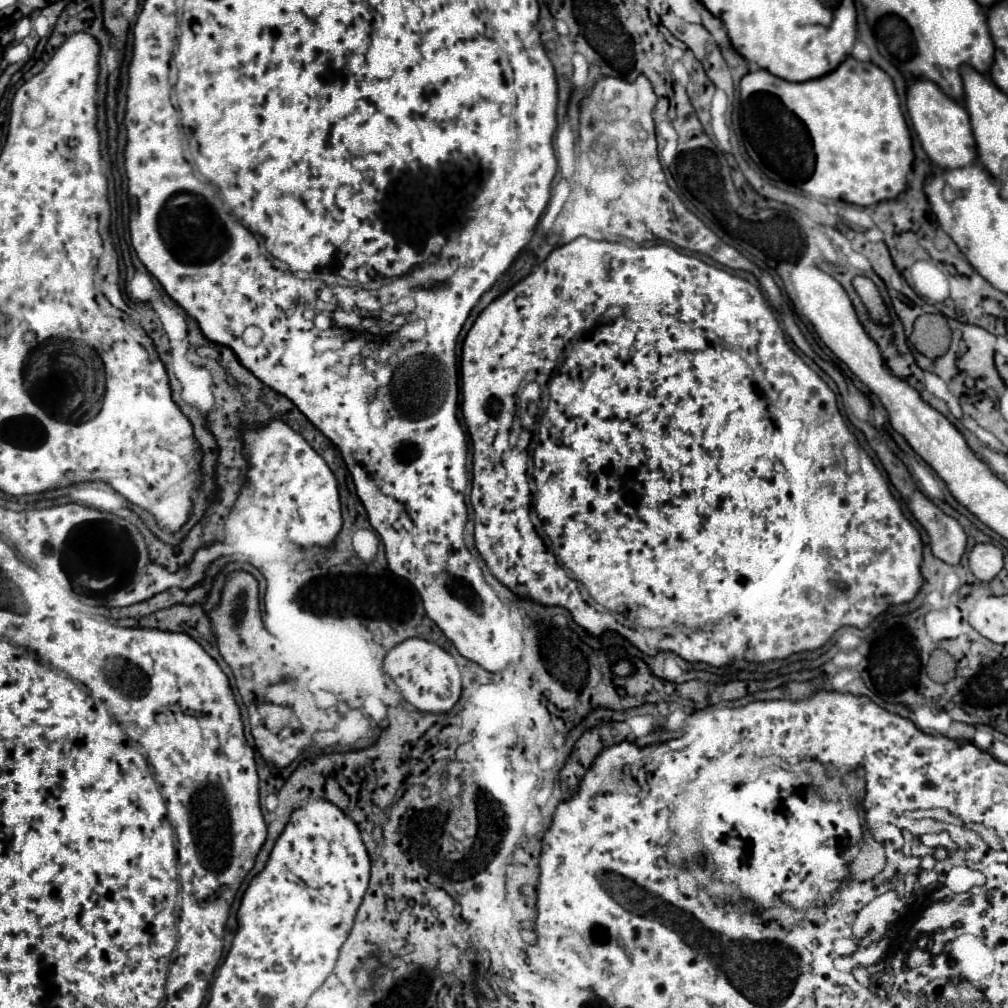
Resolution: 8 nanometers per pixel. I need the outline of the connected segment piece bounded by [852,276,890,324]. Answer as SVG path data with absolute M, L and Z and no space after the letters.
M856 276L852 284L854 284L856 292L860 294L864 306L868 308L872 320L882 322L882 324L888 324L888 322L890 322L890 316L888 316L888 310L886 310L884 302L882 302L880 292L878 292L878 288L874 286L874 282L872 282L870 278L866 278L866 276Z

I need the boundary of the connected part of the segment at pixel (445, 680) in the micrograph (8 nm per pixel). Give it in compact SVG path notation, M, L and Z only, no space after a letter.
M410 638L394 646L386 654L384 670L396 682L402 696L422 712L432 712L432 714L450 712L462 692L460 668L456 660L448 652L444 652L438 644L422 640L422 638Z

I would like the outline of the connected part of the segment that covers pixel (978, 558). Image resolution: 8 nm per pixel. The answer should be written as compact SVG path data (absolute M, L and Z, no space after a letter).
M976 544L970 552L970 570L972 574L982 580L982 582L990 582L998 576L998 572L1002 570L1002 552L992 546L992 544Z

